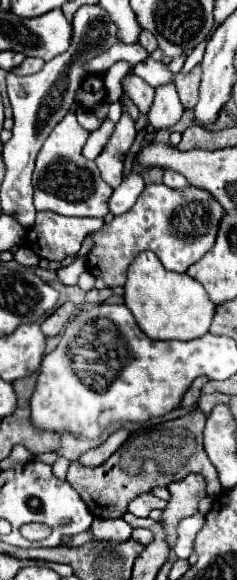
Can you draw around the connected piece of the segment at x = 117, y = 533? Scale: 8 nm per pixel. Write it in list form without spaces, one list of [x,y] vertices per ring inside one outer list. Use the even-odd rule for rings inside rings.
[[[95,519],[91,525],[93,539],[99,543],[125,543],[131,537],[131,527],[119,519],[119,521],[99,521]]]

